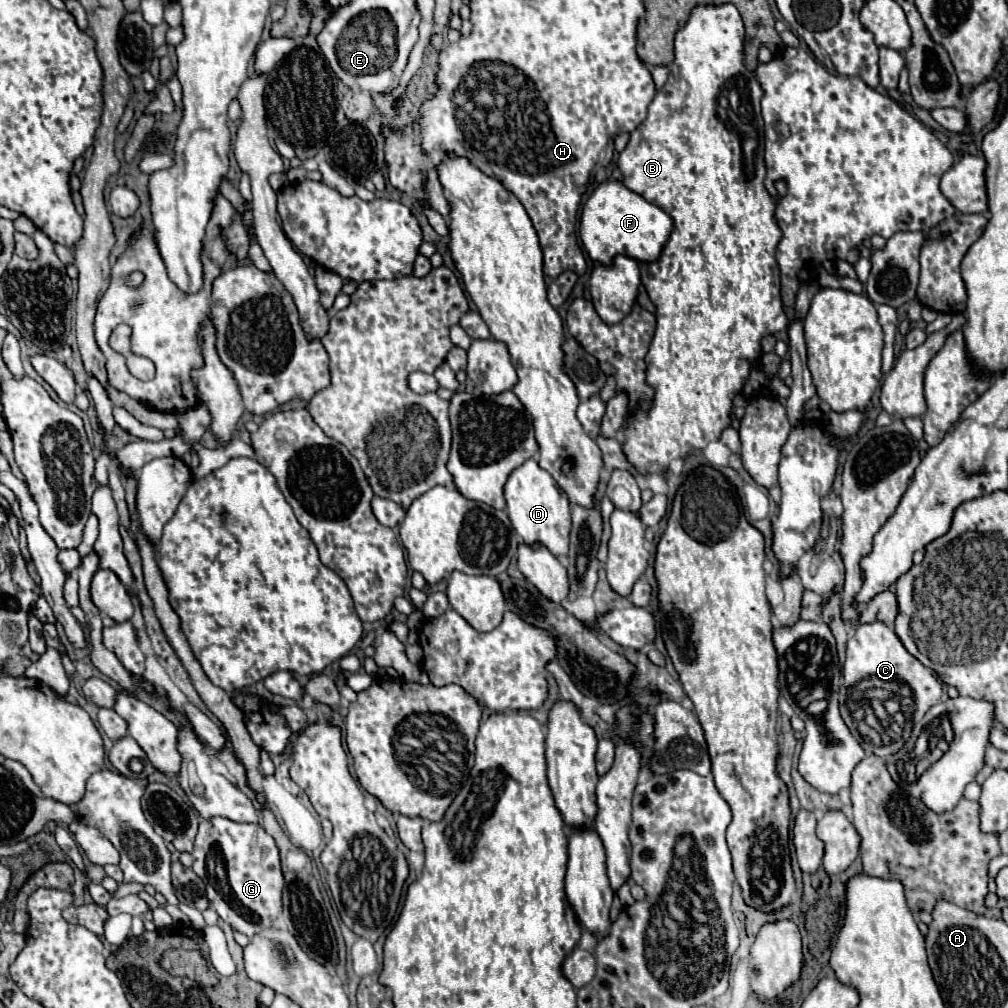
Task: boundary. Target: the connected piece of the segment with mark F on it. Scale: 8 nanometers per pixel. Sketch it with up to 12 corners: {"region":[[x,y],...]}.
{"region":[[604,182],[582,208],[580,240],[610,266],[654,262],[672,218]]}

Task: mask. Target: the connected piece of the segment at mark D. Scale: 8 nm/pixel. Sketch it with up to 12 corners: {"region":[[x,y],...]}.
{"region":[[534,458],[504,484],[526,544],[568,552],[570,504]]}

